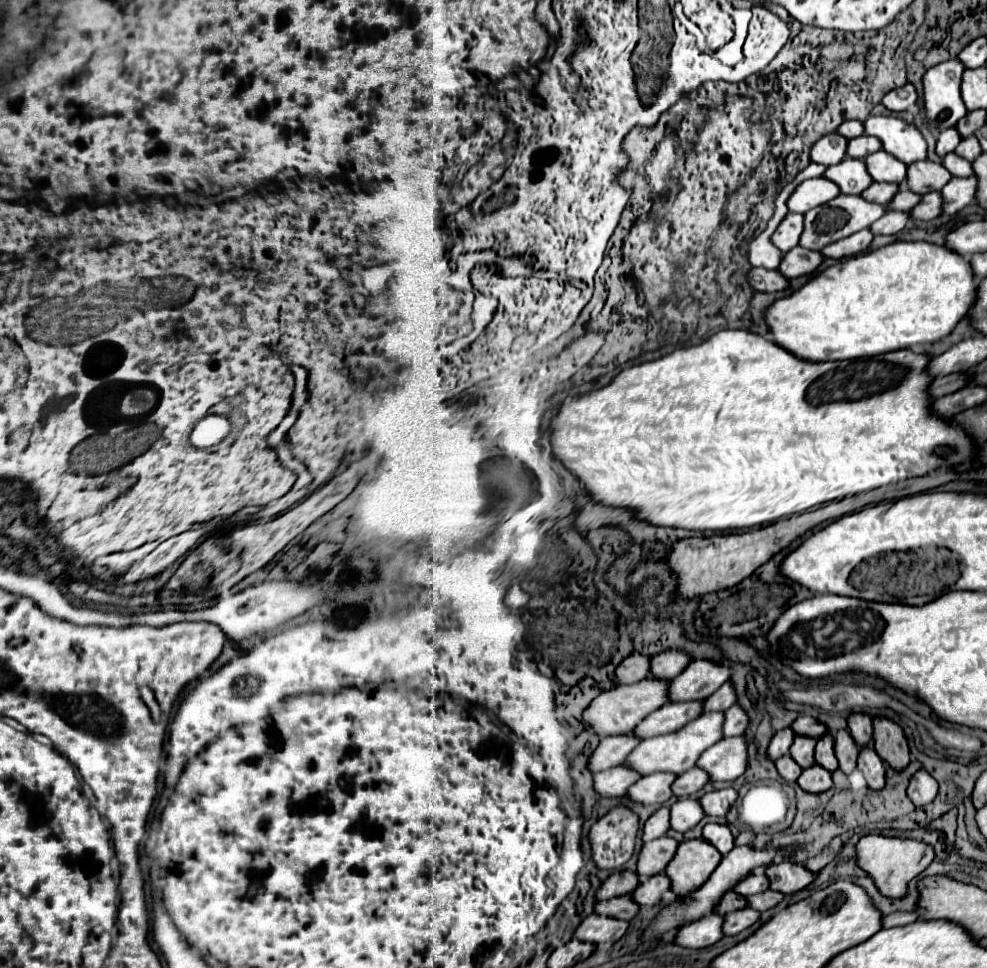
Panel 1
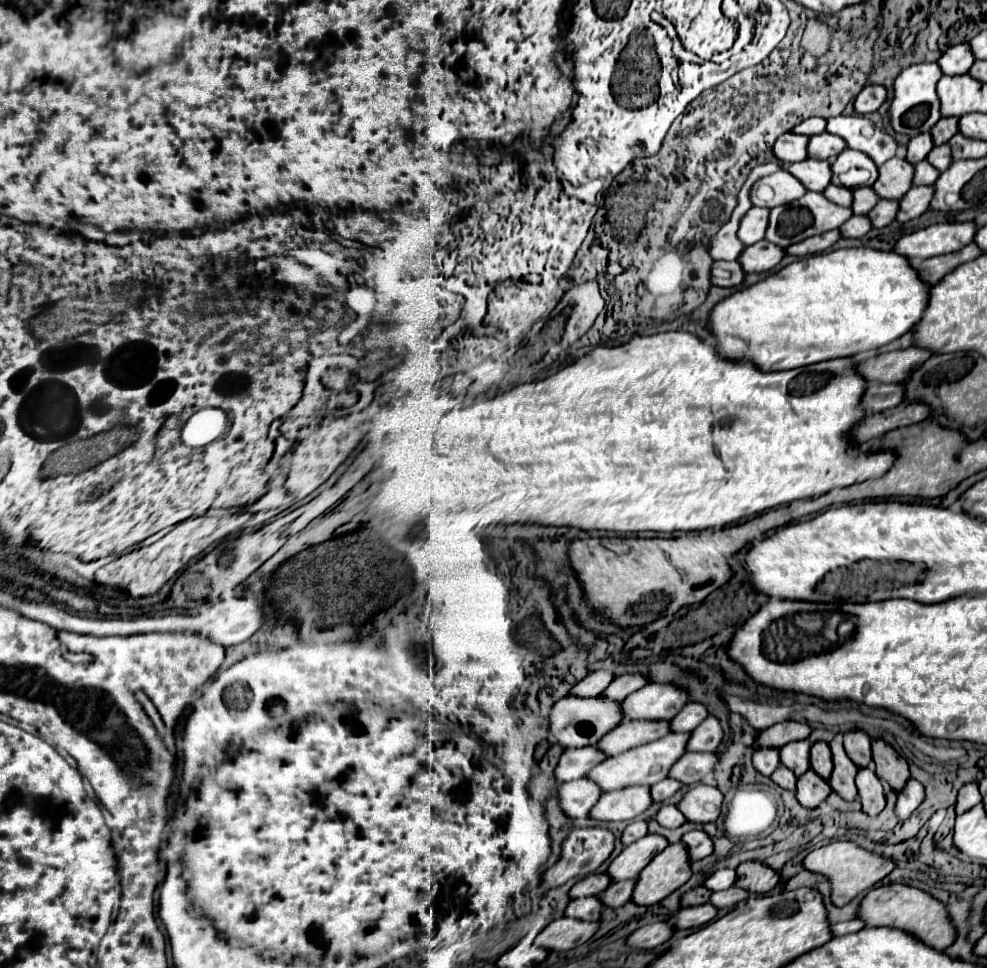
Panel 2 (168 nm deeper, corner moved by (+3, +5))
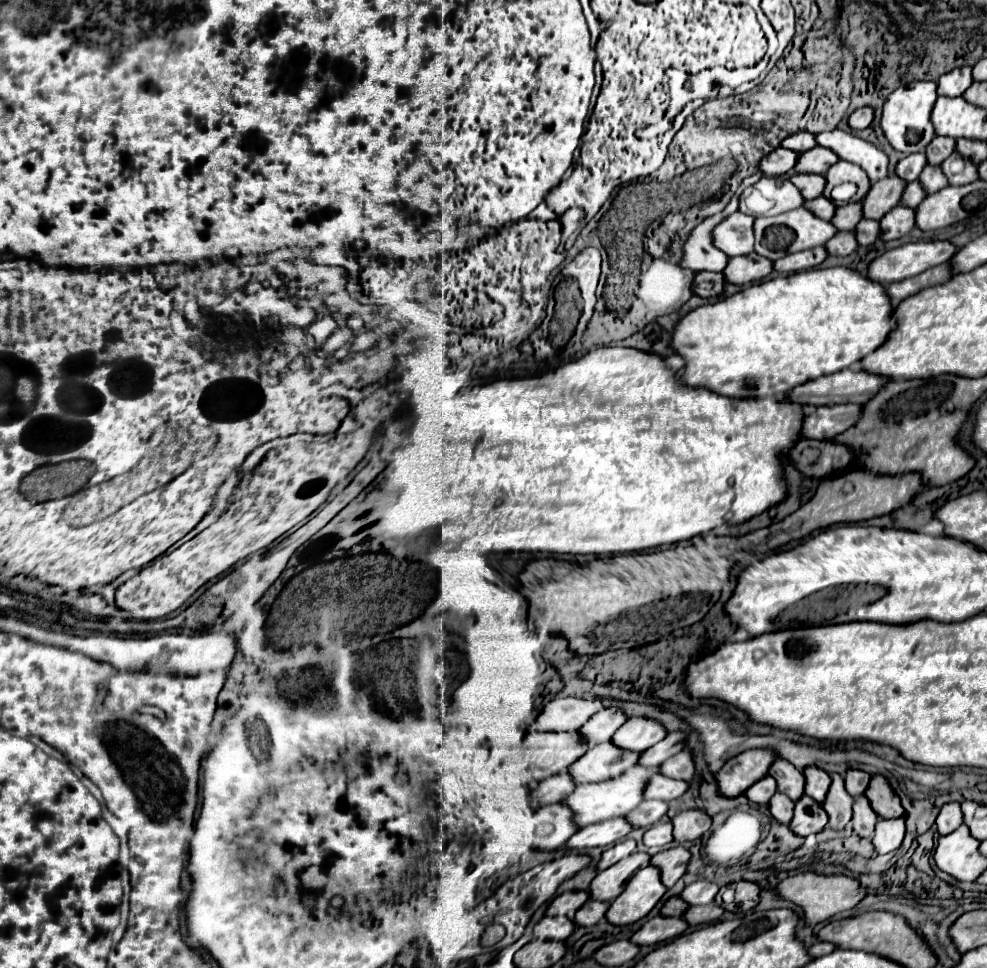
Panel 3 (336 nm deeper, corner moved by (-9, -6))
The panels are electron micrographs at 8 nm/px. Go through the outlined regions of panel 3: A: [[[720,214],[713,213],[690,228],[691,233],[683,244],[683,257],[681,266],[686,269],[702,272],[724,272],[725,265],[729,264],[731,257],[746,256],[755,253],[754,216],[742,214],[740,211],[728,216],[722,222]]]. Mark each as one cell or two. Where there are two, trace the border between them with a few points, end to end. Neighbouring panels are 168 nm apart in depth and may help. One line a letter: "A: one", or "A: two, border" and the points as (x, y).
A: two, border (721, 223), (712, 231), (712, 242), (730, 257)

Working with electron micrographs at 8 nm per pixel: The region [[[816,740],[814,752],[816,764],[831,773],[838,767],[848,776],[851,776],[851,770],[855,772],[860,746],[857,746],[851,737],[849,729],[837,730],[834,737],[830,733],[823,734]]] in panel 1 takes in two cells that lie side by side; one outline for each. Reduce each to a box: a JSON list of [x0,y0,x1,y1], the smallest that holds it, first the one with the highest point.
[[834,729,860,776],[814,734,838,772]]

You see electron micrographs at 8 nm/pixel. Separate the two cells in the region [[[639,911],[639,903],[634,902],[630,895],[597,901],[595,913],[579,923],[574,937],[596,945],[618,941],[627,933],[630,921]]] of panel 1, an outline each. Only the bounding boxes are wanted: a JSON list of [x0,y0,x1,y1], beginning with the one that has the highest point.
[[595,895,639,922],[574,913,630,945]]

